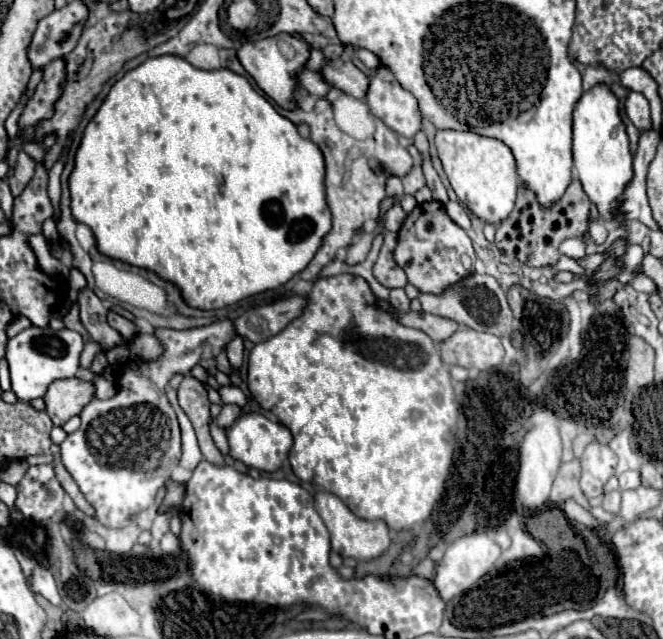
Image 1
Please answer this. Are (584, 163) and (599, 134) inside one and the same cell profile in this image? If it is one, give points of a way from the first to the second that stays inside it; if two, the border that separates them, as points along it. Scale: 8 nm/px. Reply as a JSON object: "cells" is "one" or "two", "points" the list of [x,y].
{"cells":"one","points":[[594,148]]}

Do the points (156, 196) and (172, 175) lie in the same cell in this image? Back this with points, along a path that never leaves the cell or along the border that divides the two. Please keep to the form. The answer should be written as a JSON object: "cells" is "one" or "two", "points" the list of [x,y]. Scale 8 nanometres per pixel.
{"cells":"one","points":[[164,185]]}

